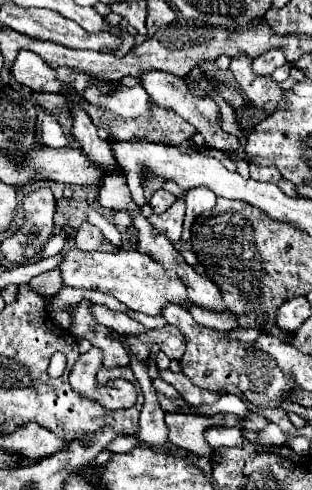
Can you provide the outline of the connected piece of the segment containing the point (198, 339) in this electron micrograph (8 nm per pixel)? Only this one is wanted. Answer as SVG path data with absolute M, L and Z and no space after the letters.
M167 304L161 312L161 316L177 326L181 334L187 340L187 350L181 358L183 374L199 388L207 388L213 392L221 392L225 386L235 384L243 396L257 408L279 408L281 406L281 396L283 392L295 388L293 376L285 376L273 358L269 358L265 352L255 348L253 344L241 344L241 342L229 342L225 340L223 332L209 330L205 326L199 326L191 314L177 306L177 304Z

